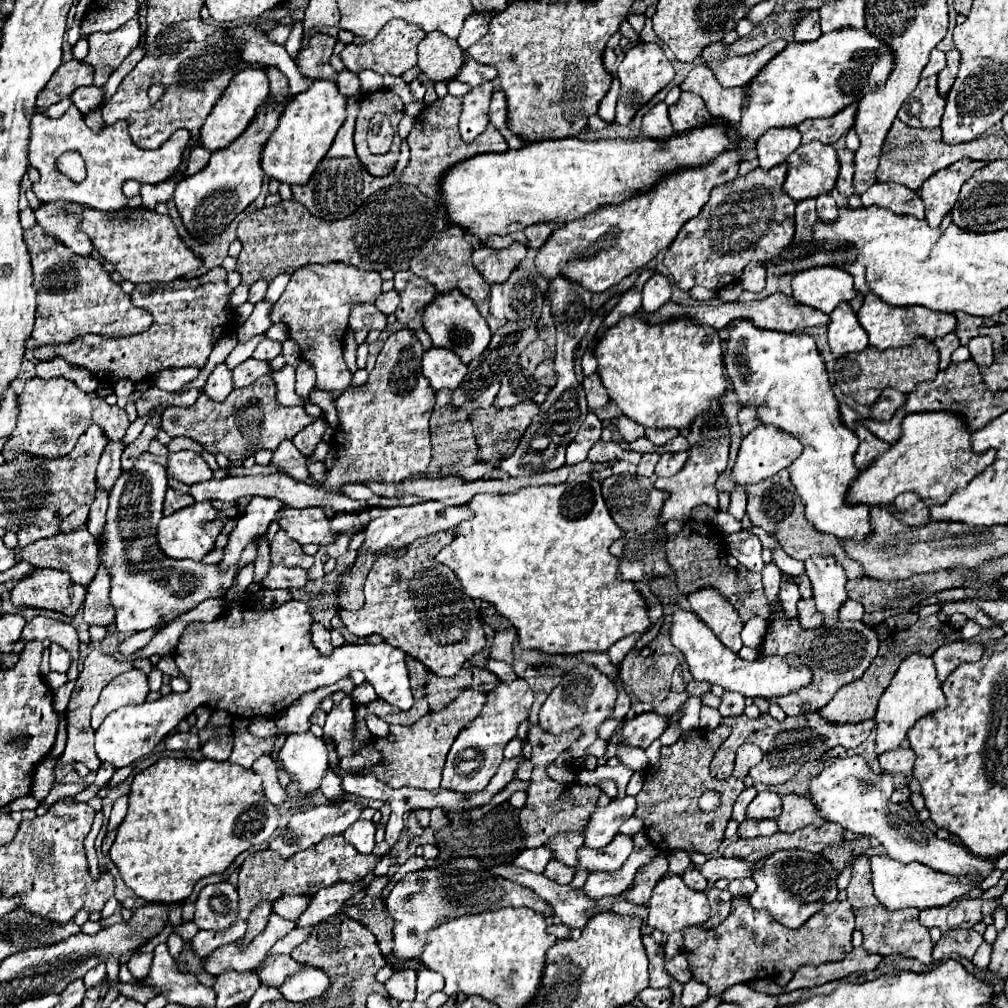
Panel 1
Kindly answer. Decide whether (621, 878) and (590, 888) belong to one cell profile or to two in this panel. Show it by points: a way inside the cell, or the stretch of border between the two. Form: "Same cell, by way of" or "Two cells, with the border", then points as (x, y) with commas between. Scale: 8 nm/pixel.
Same cell, by way of (594, 888)

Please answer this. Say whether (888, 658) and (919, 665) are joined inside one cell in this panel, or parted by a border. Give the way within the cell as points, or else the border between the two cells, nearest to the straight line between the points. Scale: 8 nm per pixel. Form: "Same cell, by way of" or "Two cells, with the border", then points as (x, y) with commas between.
Two cells, with the border (874, 719), (878, 710), (879, 700), (887, 686), (891, 683), (895, 672), (899, 669), (899, 664), (912, 653), (932, 657)

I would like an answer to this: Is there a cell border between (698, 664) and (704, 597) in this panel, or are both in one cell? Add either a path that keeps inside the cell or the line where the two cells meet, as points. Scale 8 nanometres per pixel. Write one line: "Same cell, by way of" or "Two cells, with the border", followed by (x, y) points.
Two cells, with the border (691, 611), (695, 612), (709, 626), (715, 633), (715, 636), (731, 652), (738, 653)

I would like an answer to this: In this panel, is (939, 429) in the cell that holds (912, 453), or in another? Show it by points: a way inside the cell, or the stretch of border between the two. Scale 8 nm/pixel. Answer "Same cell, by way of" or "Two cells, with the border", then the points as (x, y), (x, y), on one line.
Same cell, by way of (930, 440)

